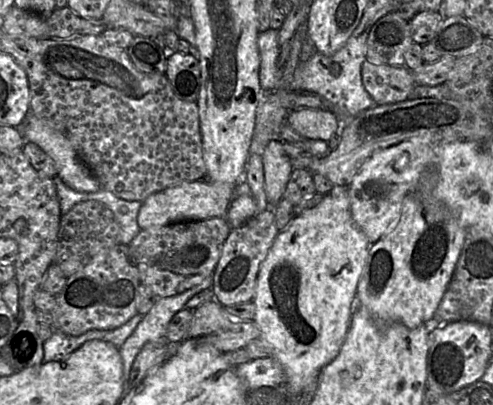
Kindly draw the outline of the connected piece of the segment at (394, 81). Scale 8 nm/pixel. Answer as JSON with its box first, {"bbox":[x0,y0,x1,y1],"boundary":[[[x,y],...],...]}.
{"bbox":[362,59,417,105],"boundary":[[[368,59],[362,65],[362,83],[377,105],[409,100],[417,86],[405,65],[388,66],[371,63]]]}

